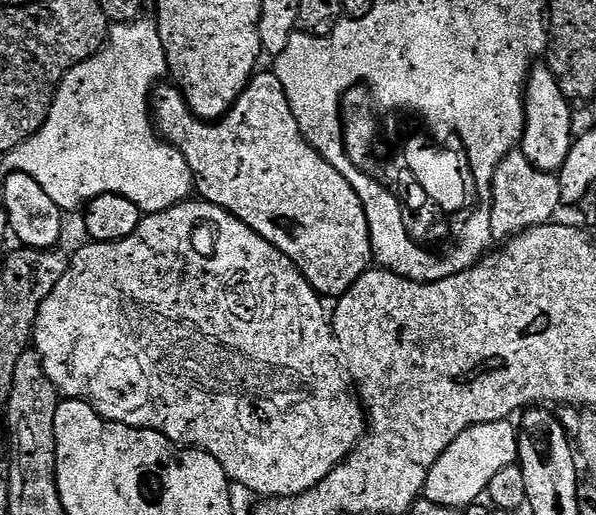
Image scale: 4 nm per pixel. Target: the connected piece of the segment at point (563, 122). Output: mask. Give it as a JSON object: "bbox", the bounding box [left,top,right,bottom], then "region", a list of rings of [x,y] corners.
{"bbox":[519,68,575,174],"region":[[[552,68],[530,69],[529,79],[525,82],[525,134],[521,136],[519,149],[542,173],[556,174],[567,163],[567,155],[575,140],[573,109],[568,100],[570,98]]]}

